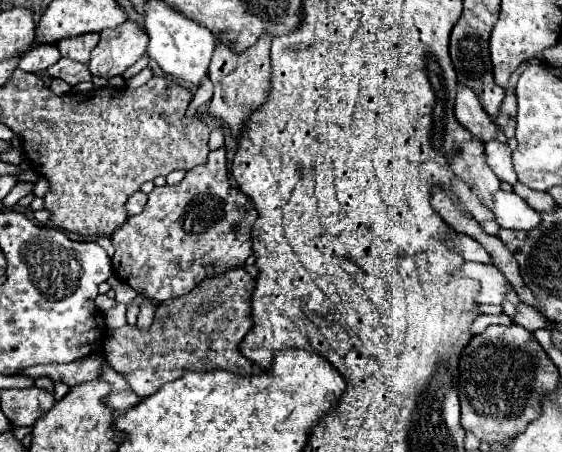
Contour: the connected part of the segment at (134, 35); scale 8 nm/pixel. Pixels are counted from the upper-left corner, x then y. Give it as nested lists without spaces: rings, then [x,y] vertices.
[[[125,20],[123,26],[103,30],[101,40],[91,52],[89,68],[95,76],[117,76],[133,66],[147,48],[147,32],[133,20]]]

